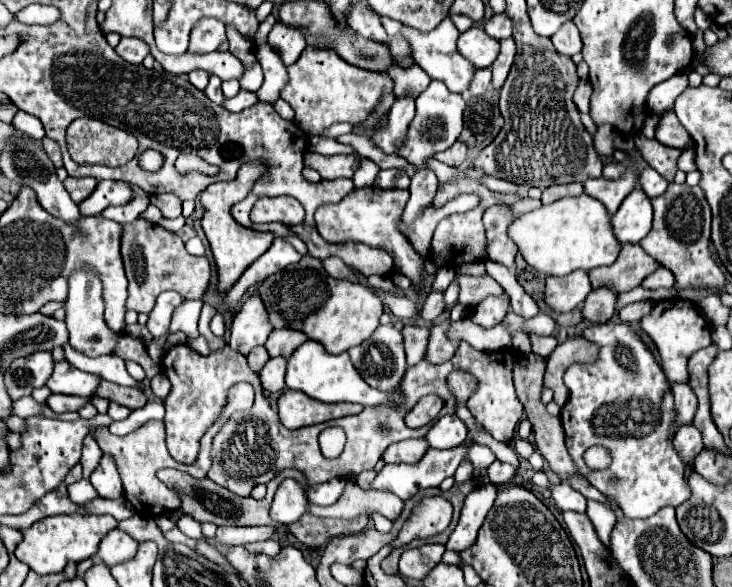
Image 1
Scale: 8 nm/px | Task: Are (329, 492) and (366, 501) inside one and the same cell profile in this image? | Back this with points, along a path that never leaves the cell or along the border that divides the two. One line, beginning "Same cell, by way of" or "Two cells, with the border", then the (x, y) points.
Two cells, with the border (309, 505), (329, 506), (337, 503), (346, 487), (347, 479)

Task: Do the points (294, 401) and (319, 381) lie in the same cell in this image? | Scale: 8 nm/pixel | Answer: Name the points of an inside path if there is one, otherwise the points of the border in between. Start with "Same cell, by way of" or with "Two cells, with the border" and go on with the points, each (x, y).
Two cells, with the border (285, 389), (303, 392), (305, 395), (310, 396), (310, 398), (319, 400), (321, 403), (349, 402), (360, 403), (363, 404), (365, 407)

